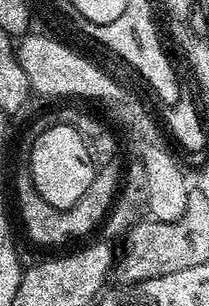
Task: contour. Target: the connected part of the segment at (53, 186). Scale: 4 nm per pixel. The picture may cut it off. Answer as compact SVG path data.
M49 123L47 127L39 129L38 140L34 142L29 158L30 174L41 198L50 206L66 209L74 206L94 182L98 164L92 161L93 149L74 126Z

